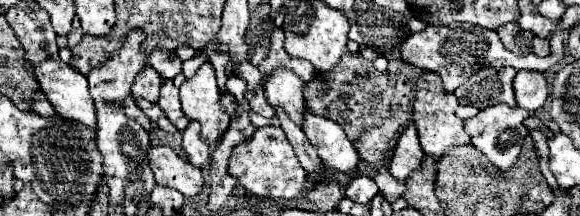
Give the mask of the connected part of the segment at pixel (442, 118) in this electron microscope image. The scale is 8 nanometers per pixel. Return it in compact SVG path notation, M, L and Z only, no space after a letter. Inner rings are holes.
M423 72L417 78L417 90L415 90L415 102L413 102L413 122L417 126L419 144L425 152L425 156L443 156L447 148L451 146L463 146L469 144L469 134L463 128L463 120L455 116L459 102L453 94L447 94L443 90L441 78L435 72Z

